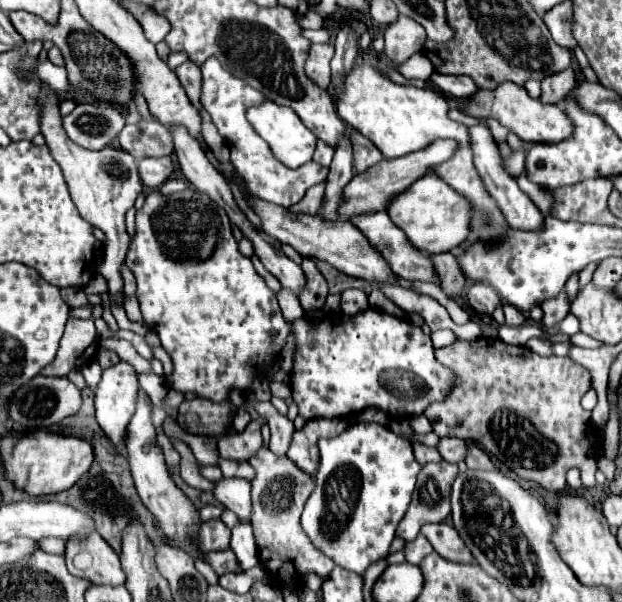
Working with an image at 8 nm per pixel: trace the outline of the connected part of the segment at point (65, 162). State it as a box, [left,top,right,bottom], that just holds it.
[39,84,143,296]

